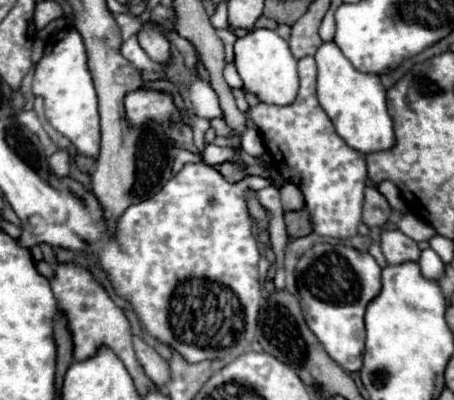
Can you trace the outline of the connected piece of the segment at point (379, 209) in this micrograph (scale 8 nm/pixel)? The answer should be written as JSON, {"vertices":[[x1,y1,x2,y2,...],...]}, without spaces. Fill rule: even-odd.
{"vertices":[[377,187,365,189,365,205,363,205,363,223,367,227,383,227,389,221,391,205,377,191]]}

